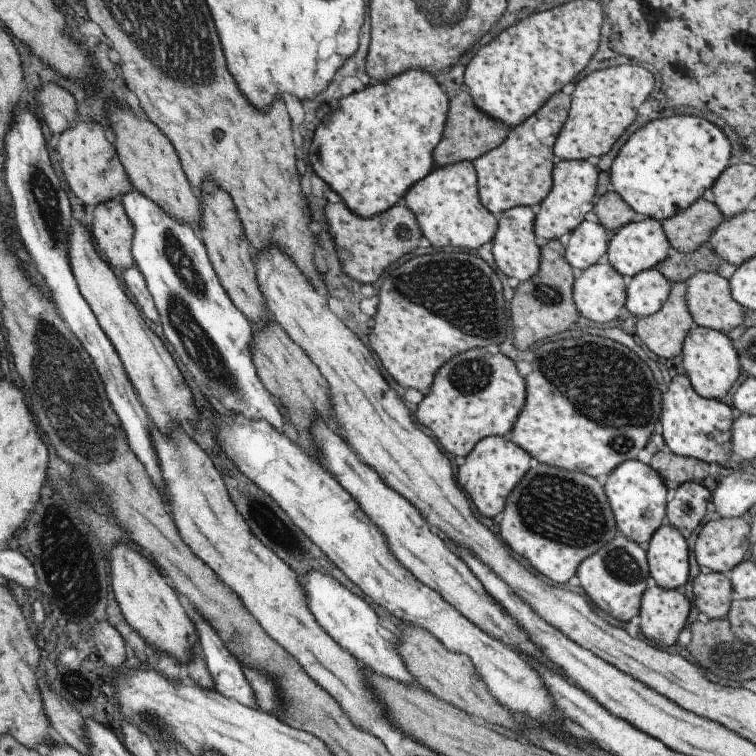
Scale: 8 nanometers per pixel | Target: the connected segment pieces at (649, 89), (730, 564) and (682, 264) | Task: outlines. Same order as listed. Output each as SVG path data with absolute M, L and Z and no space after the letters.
M623 64L597 70L575 83L571 95L569 117L554 143L557 160L586 160L590 156L604 156L612 150L616 140L636 120L641 104L654 92L656 80L641 65Z
M721 517L718 520L711 520L704 525L694 546L694 556L700 566L710 568L714 572L730 572L737 564L746 560L746 552L750 550L750 522L748 517Z
M704 244L691 253L681 253L670 249L668 256L660 264L660 272L670 282L685 282L696 272L715 272L720 267L722 260L714 250Z

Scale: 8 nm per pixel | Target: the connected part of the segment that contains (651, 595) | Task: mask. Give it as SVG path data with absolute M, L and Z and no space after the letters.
M656 585L647 588L642 595L640 605L640 630L658 648L666 648L676 644L678 634L685 628L686 620L690 614L691 599L678 590L668 590Z

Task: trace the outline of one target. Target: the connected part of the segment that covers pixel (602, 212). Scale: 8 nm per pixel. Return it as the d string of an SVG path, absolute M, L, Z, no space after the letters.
M614 190L603 194L595 203L593 211L596 212L600 224L606 228L606 232L617 231L626 226L636 215L636 212L622 200L622 196Z

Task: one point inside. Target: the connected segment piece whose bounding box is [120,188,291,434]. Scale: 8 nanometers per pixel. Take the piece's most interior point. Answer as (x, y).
(211, 336)

